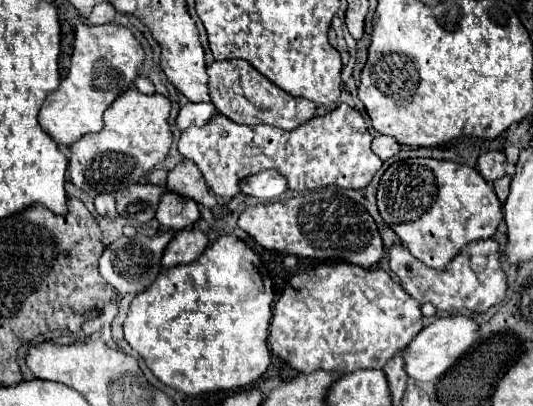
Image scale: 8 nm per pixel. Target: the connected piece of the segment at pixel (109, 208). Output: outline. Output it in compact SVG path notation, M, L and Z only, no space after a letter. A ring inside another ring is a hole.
M97 195L95 197L95 209L101 217L119 217L117 209L115 209L115 197L113 195Z

